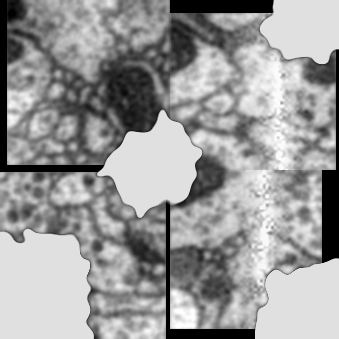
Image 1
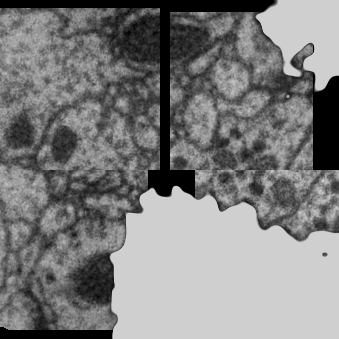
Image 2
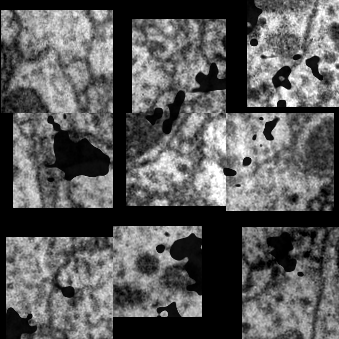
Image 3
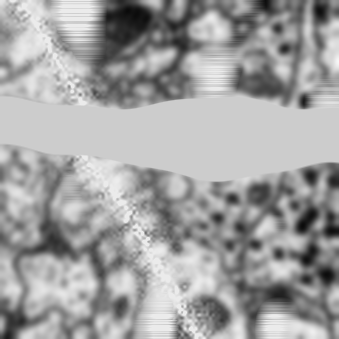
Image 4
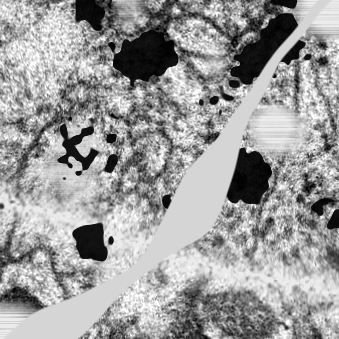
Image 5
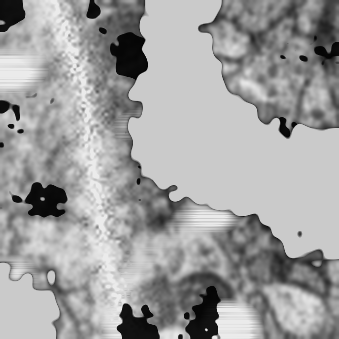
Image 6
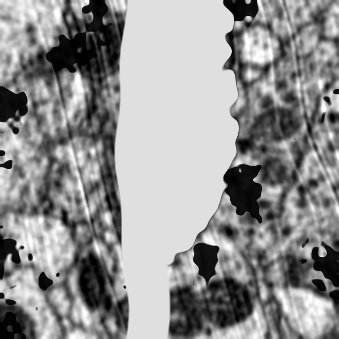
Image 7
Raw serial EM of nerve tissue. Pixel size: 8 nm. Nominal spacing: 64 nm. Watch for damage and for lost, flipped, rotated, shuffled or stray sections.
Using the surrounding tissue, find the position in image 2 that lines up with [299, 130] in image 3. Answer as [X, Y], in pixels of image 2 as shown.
[127, 15]

